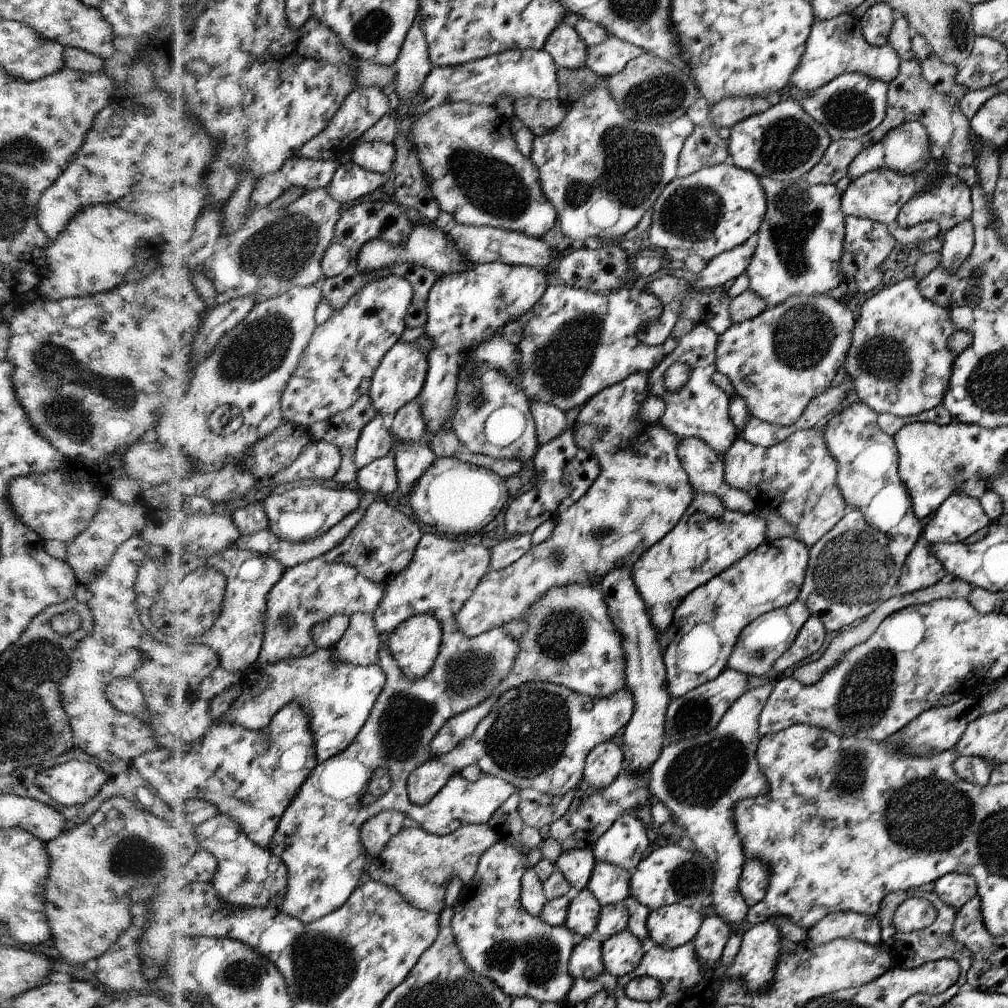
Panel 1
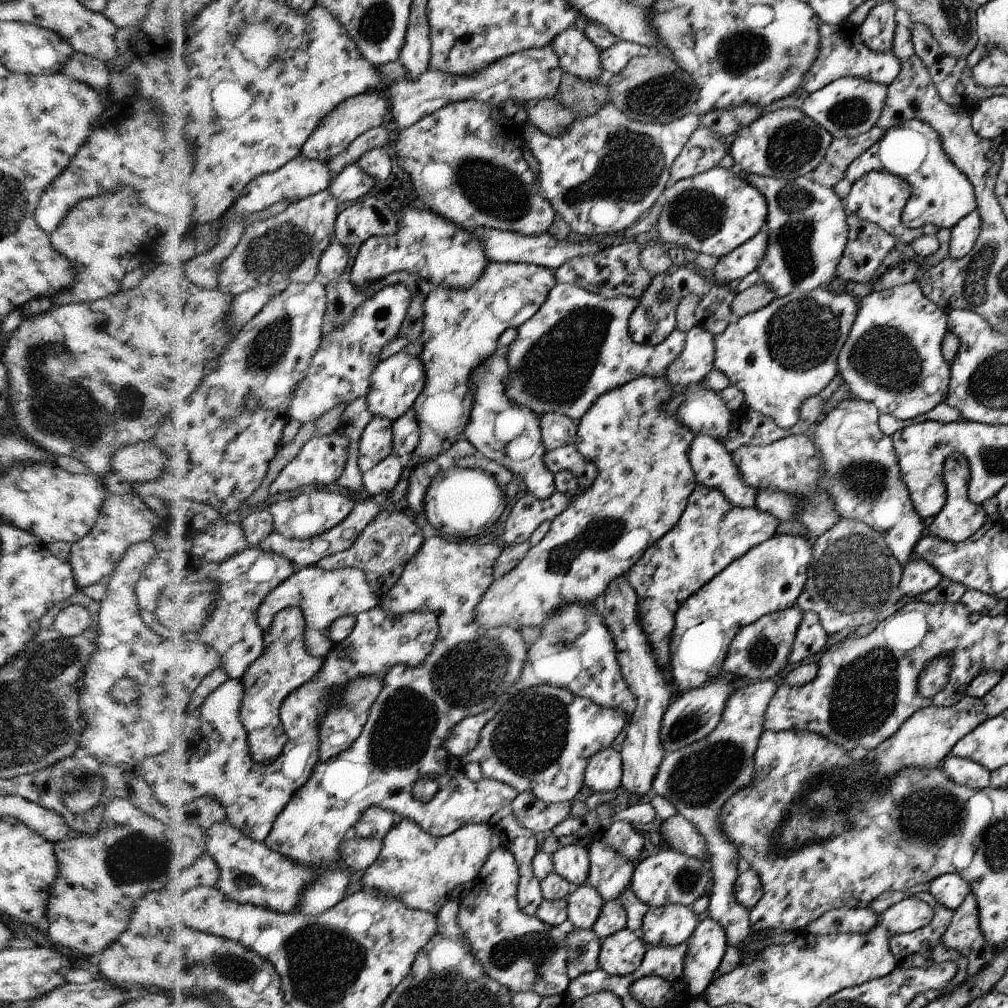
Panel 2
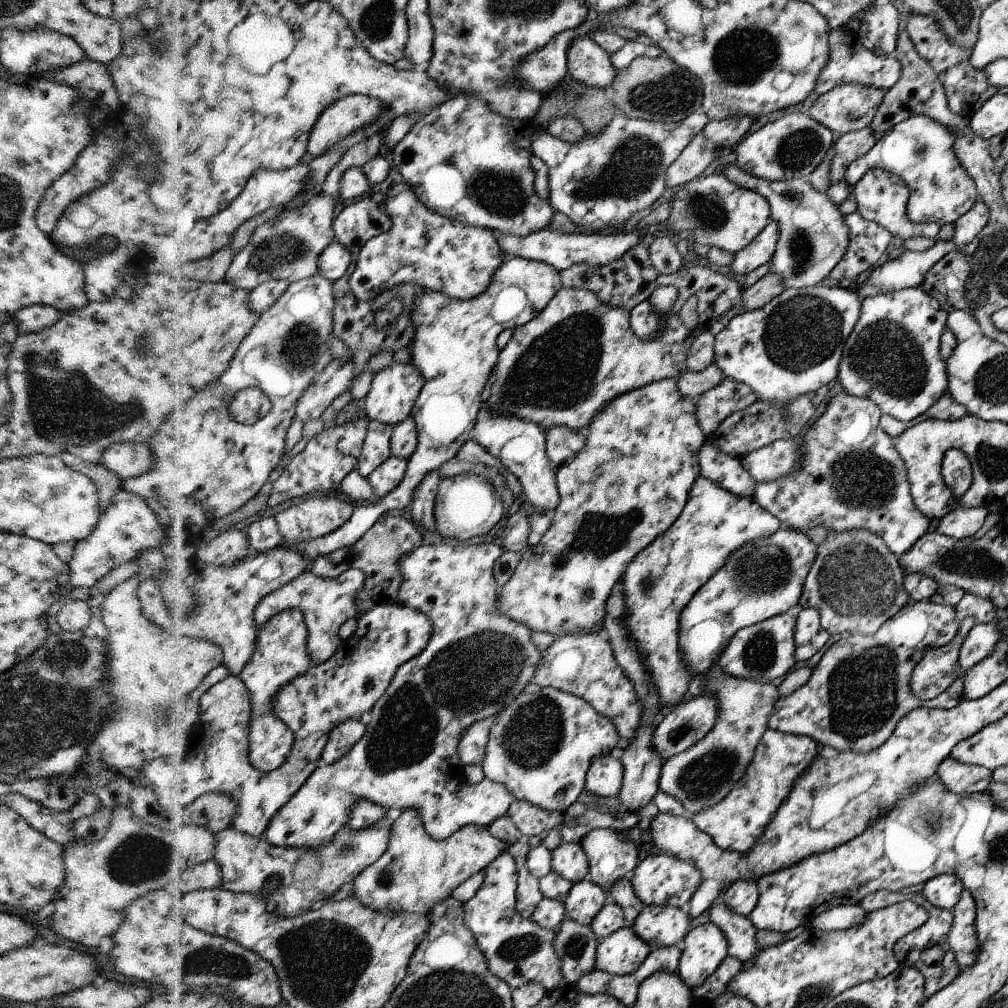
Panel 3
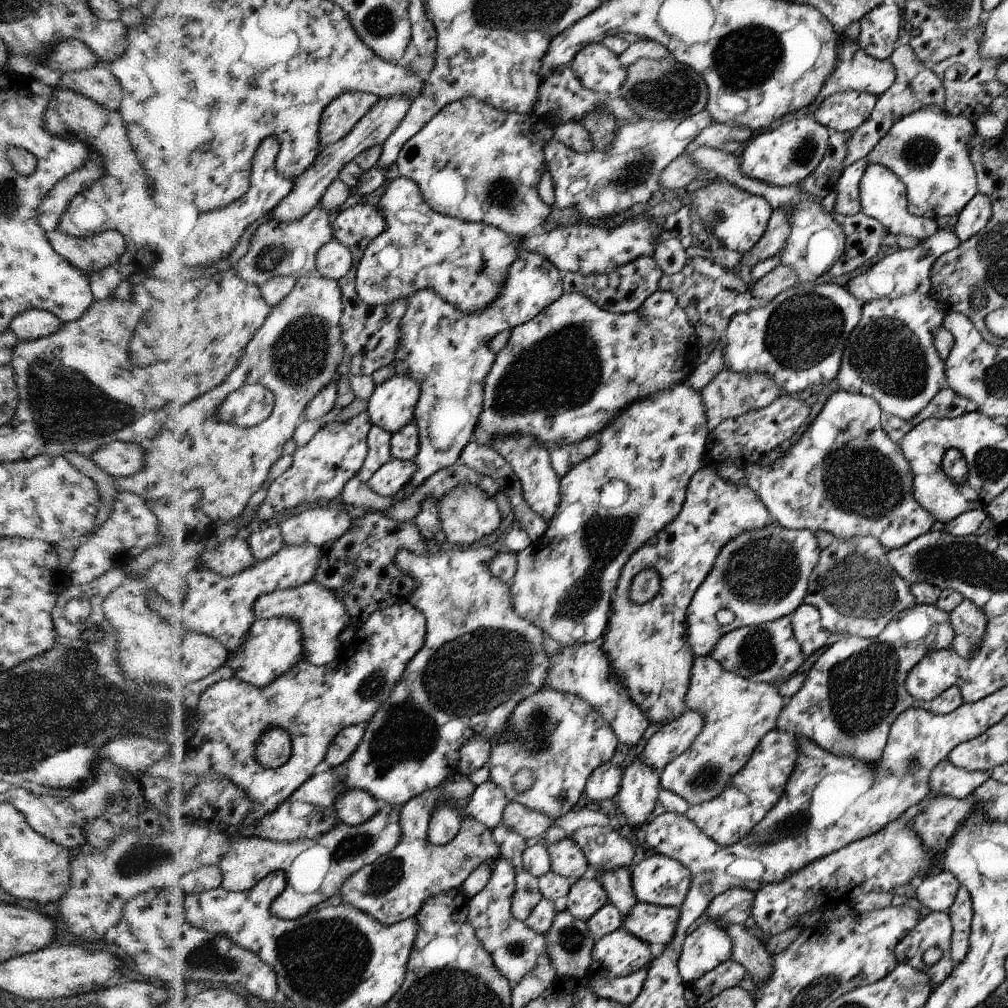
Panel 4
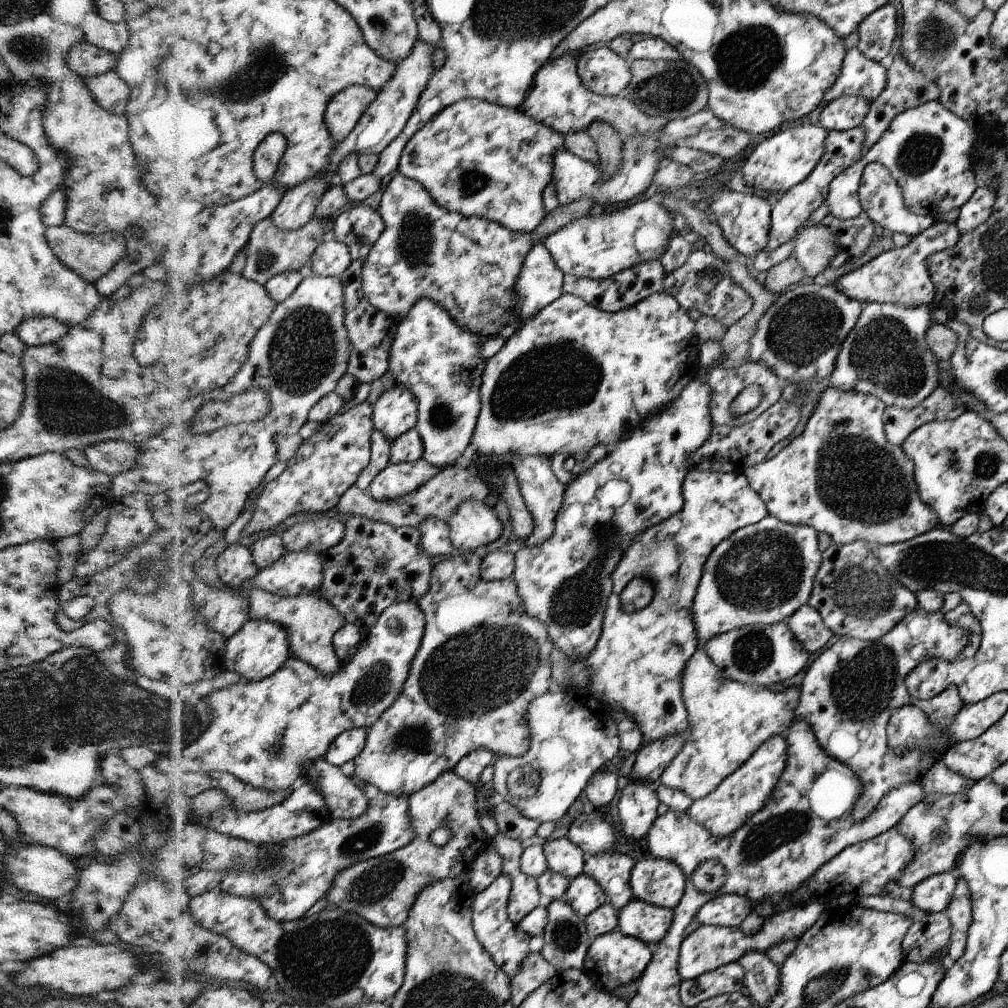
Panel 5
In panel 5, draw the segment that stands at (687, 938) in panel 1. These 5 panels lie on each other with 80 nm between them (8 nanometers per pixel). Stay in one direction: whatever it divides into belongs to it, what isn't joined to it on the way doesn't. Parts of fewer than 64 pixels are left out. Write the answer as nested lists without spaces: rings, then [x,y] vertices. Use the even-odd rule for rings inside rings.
[[[630,899],[619,911],[618,929],[642,942],[657,944],[674,924],[675,911],[638,899]]]

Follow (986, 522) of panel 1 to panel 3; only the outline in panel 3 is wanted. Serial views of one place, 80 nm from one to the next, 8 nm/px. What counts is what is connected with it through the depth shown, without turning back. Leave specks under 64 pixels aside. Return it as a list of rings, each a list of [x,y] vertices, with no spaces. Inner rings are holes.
[[[960,449],[947,450],[942,460],[942,473],[950,488],[950,498],[957,499],[970,488],[973,479],[971,462]],[[956,507],[952,513],[940,520],[936,531],[958,540],[973,537],[990,511],[984,507]]]

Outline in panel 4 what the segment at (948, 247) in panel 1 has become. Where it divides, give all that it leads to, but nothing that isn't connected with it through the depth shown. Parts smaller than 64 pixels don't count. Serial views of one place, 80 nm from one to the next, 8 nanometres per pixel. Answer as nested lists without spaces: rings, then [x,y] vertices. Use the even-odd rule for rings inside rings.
[[[977,192],[959,212],[954,232],[961,242],[979,233],[990,220],[991,198]]]

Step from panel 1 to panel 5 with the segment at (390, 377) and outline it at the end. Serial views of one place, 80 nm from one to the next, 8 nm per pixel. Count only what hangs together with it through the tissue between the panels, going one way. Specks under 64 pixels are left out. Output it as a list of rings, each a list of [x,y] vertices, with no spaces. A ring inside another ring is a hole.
[[[401,383],[385,392],[375,406],[375,427],[396,441],[419,425],[419,398]]]

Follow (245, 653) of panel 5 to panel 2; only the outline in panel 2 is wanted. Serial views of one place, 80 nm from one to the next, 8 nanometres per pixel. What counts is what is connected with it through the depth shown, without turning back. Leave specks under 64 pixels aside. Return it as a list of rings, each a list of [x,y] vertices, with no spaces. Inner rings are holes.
[[[300,607],[283,610],[275,618],[274,625],[266,632],[267,649],[251,666],[243,678],[247,693],[241,714],[250,734],[251,749],[256,762],[268,765],[284,754],[290,737],[281,717],[281,709],[296,689],[319,677],[321,663],[316,656],[308,654],[305,636],[305,612]]]

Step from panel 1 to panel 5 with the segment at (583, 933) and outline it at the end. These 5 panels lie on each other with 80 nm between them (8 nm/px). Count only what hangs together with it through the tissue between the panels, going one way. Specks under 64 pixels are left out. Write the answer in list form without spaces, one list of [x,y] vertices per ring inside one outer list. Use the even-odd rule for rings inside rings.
[[[584,873],[571,879],[565,893],[568,896],[568,904],[582,919],[599,909],[606,902],[607,895],[600,882]]]

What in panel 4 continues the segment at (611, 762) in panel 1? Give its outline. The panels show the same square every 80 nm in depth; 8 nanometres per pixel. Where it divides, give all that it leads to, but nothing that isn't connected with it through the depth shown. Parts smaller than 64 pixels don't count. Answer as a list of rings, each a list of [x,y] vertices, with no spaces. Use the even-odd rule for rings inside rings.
[[[611,762],[600,765],[594,773],[591,774],[587,782],[587,795],[590,800],[600,802],[614,798],[622,788],[622,770],[620,766]]]

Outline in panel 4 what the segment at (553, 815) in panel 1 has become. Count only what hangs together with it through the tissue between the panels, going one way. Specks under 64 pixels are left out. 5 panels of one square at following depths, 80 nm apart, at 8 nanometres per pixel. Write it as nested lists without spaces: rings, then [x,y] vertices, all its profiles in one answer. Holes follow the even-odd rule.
[[[509,801],[504,807],[501,824],[506,825],[510,831],[513,830],[517,835],[528,839],[536,838],[542,832],[547,832],[555,820],[528,810],[520,803]]]

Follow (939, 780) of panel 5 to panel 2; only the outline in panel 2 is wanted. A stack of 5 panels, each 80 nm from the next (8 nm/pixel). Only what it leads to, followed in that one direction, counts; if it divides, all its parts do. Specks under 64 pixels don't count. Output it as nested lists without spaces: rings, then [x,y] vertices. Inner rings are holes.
[[[950,754],[943,761],[942,768],[956,784],[979,791],[990,787],[991,771],[973,760]]]

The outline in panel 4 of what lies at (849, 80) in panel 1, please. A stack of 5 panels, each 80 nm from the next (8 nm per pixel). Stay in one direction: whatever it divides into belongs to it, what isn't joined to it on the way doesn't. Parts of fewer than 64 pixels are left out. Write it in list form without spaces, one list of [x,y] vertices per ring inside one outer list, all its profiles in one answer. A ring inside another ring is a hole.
[[[862,91],[833,94],[820,104],[812,116],[833,132],[855,131],[871,116],[878,96]]]

